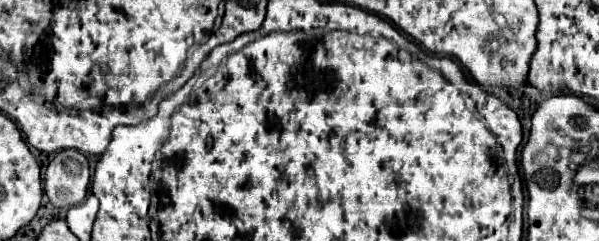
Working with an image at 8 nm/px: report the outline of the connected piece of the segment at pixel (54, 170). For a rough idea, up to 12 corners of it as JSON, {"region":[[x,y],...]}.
{"region":[[58,151],[44,191],[54,207],[84,201],[91,182],[86,157]]}

